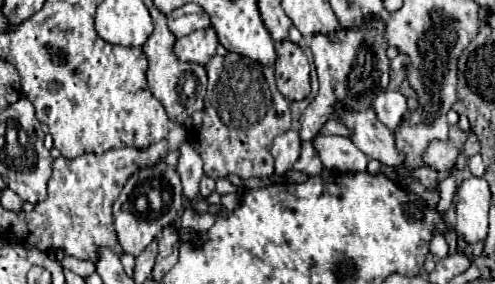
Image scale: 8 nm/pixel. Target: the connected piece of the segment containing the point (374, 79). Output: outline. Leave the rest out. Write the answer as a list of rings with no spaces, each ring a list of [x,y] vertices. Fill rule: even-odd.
[[[370,16],[358,28],[340,26],[338,30],[334,30],[330,34],[316,32],[312,36],[310,48],[312,48],[314,64],[318,70],[320,92],[300,118],[302,152],[294,164],[294,170],[302,172],[306,176],[316,176],[322,172],[320,170],[320,156],[316,154],[316,150],[312,146],[312,138],[320,132],[320,128],[326,120],[334,118],[334,104],[336,102],[346,102],[354,110],[366,110],[372,104],[374,96],[378,96],[378,92],[386,90],[388,72],[390,72],[390,58],[386,56],[388,44],[386,44],[384,30],[386,30],[384,20]]]

